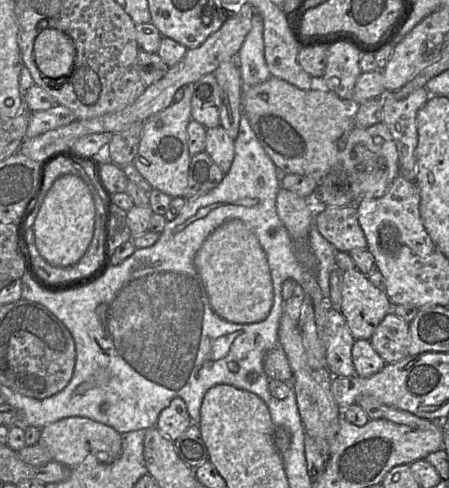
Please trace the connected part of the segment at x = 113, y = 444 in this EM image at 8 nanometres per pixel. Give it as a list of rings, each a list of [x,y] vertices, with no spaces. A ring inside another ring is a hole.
[[[68,417],[44,426],[37,443],[49,449],[52,461],[70,468],[85,460],[98,460],[103,464],[110,464],[121,454],[122,434],[110,426],[89,418]]]

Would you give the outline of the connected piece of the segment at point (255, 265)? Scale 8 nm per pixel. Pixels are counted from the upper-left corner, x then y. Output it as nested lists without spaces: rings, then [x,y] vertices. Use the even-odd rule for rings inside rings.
[[[231,219],[215,229],[195,254],[194,265],[218,316],[233,323],[255,323],[269,315],[274,293],[267,255],[242,220]]]

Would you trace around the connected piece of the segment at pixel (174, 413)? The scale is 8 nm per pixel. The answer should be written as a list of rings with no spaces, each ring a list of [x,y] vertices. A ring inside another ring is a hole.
[[[174,398],[158,417],[155,427],[167,438],[174,441],[191,425],[186,404],[182,398]]]

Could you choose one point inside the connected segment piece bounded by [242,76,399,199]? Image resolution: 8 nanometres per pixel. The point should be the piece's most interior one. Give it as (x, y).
(312, 132)

